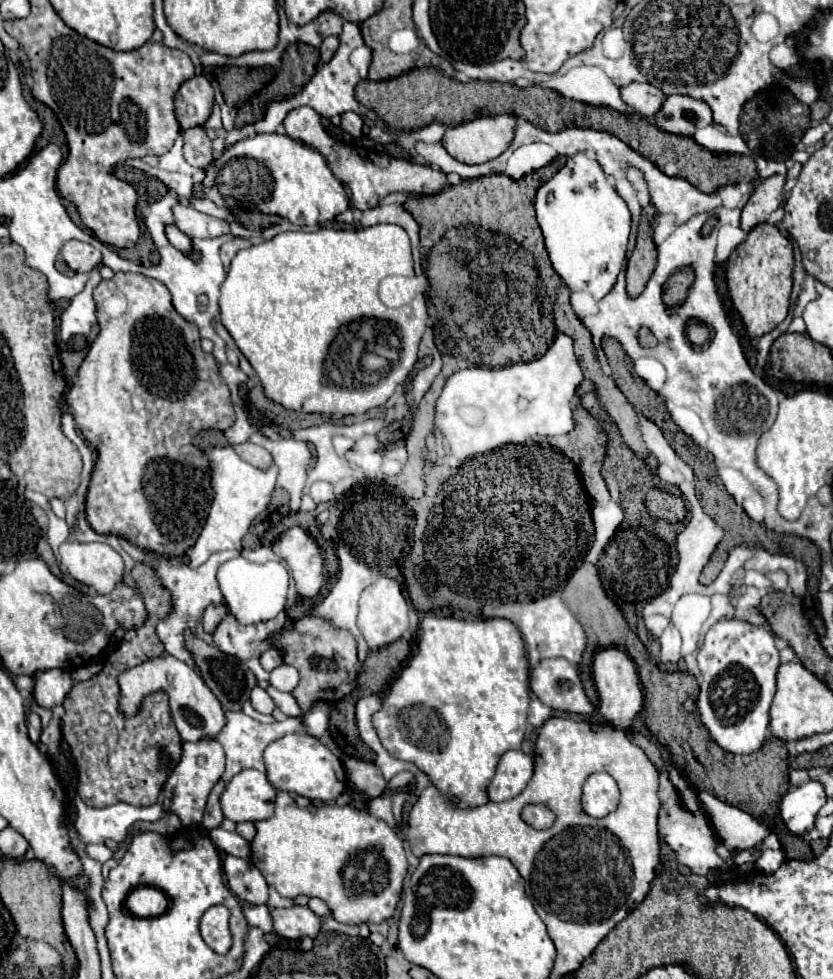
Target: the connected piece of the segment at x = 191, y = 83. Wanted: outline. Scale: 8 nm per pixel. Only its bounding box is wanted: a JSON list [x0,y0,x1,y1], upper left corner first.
[176,74,214,130]

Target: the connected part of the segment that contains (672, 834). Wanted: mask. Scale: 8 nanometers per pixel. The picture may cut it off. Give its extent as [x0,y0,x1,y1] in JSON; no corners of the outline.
[658,764,724,876]

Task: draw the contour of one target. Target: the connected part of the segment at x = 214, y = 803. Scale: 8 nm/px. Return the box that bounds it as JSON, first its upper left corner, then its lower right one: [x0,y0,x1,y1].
[202,780,226,830]

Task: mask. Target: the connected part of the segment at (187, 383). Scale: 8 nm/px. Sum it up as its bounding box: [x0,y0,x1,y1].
[66,272,234,558]

